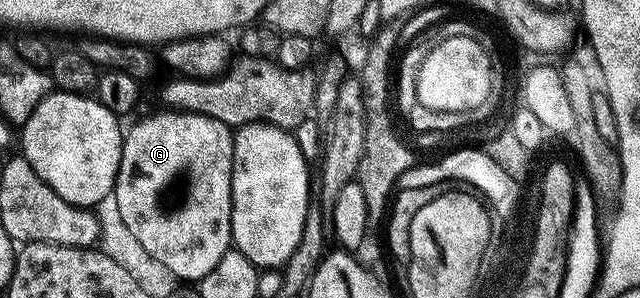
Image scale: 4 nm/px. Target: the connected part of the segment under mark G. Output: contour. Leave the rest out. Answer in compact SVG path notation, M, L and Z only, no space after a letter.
M164 110L157 112L154 116L145 116L133 129L126 131L121 146L121 165L117 182L113 186L113 199L119 202L119 214L123 214L123 222L127 222L127 230L139 238L143 250L151 254L151 258L159 258L167 270L176 276L178 281L193 280L199 282L211 270L215 270L219 258L223 258L225 252L230 251L233 242L233 231L231 230L231 210L233 209L233 195L231 194L231 182L233 181L233 132L229 125L219 122L215 118L200 116L194 112L179 112L176 110Z

